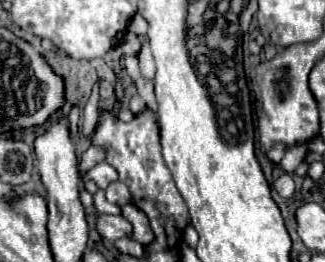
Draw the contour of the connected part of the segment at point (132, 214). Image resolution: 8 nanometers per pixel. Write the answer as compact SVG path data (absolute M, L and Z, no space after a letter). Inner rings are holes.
M124 204L124 206L120 206L120 210L122 210L122 216L132 224L132 236L130 238L140 242L140 244L150 244L154 236L152 236L148 218L144 216L144 212L140 212L132 204Z

